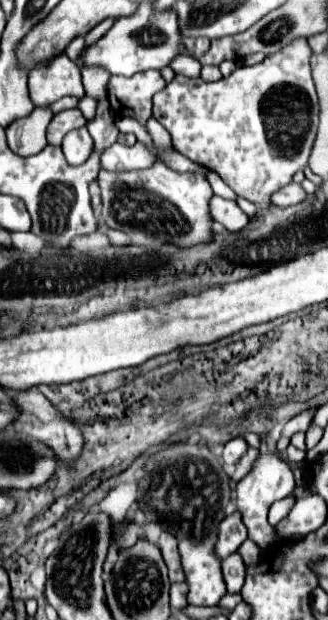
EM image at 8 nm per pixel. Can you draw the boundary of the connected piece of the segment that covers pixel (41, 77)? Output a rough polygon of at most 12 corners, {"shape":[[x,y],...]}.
{"shape":[[65,54],[29,72],[35,106],[83,98],[77,64]]}

